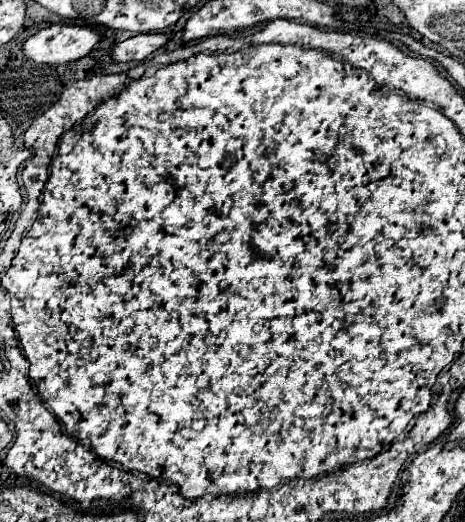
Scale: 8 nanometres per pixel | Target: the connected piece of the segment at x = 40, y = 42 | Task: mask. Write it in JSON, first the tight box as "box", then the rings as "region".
{"box":[24,25,100,63],"region":[[[50,25],[24,43],[24,53],[36,63],[70,63],[86,57],[100,35],[90,27],[78,25]]]}

